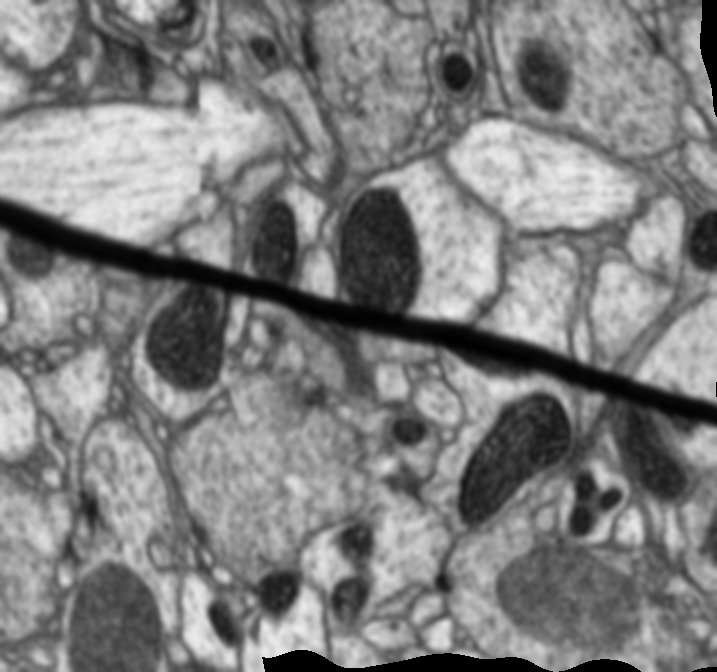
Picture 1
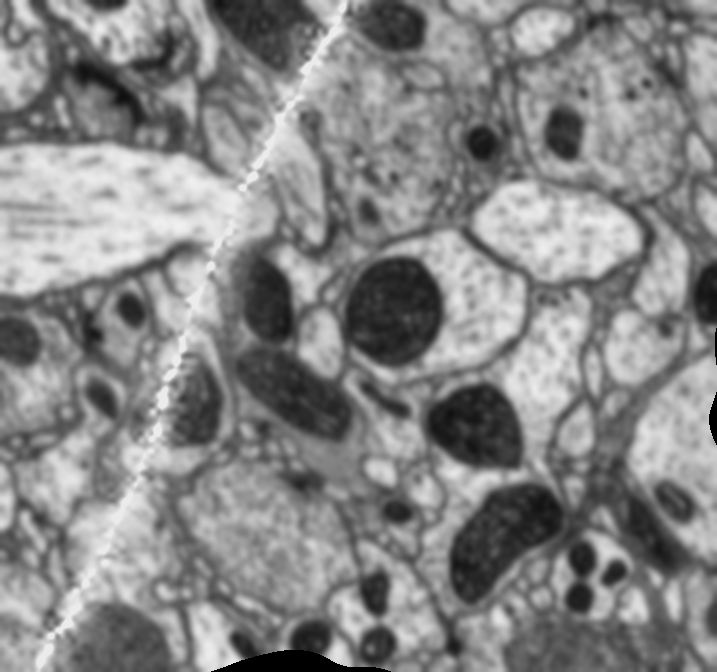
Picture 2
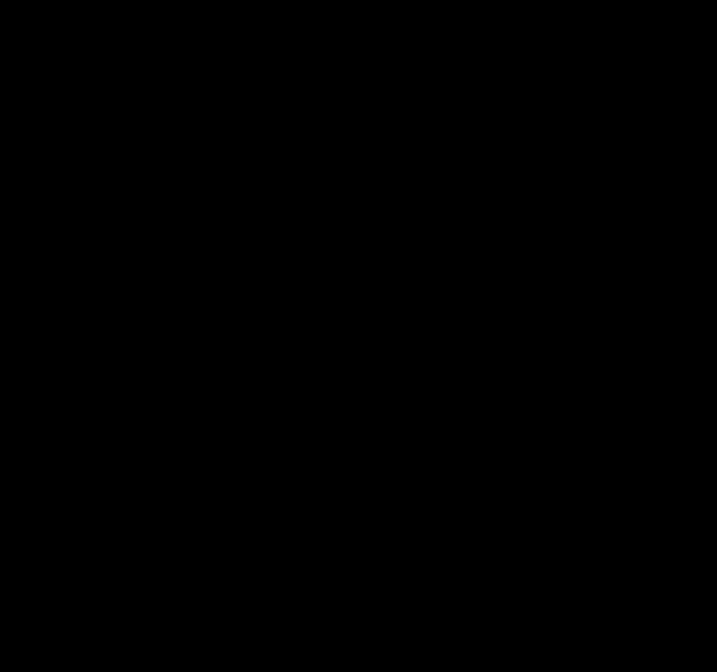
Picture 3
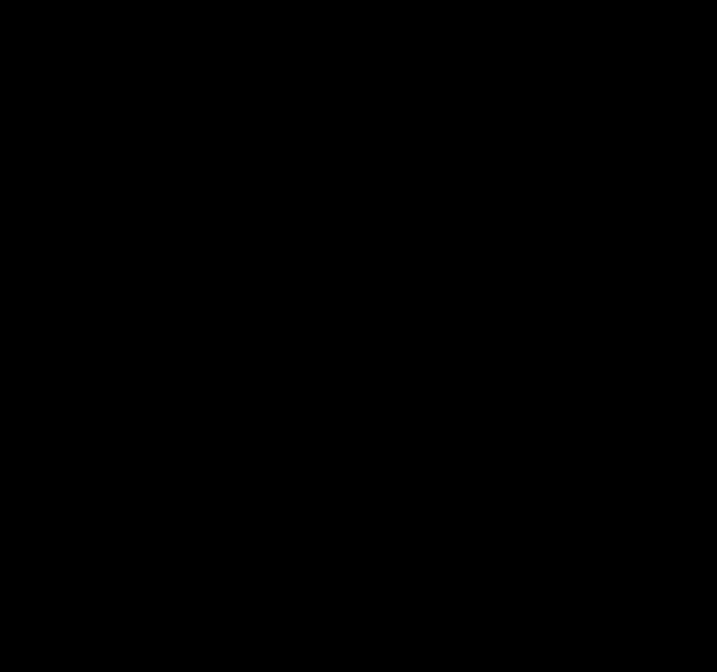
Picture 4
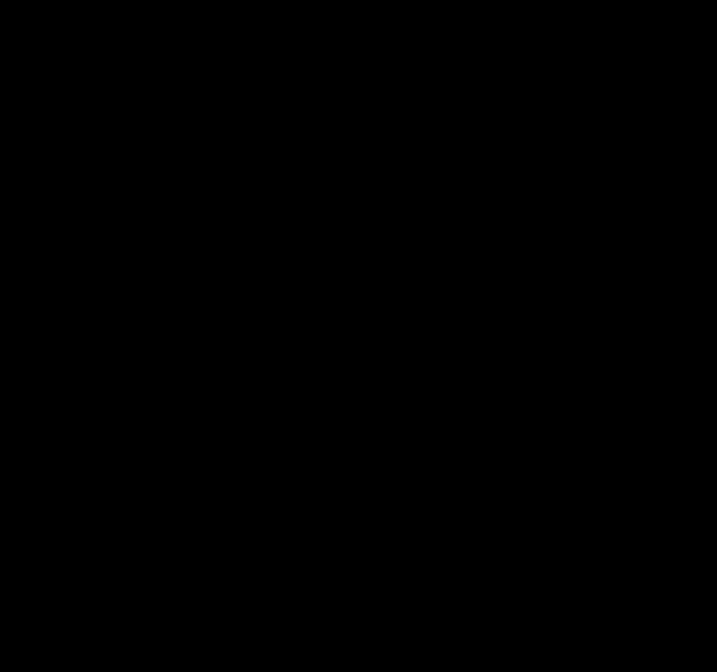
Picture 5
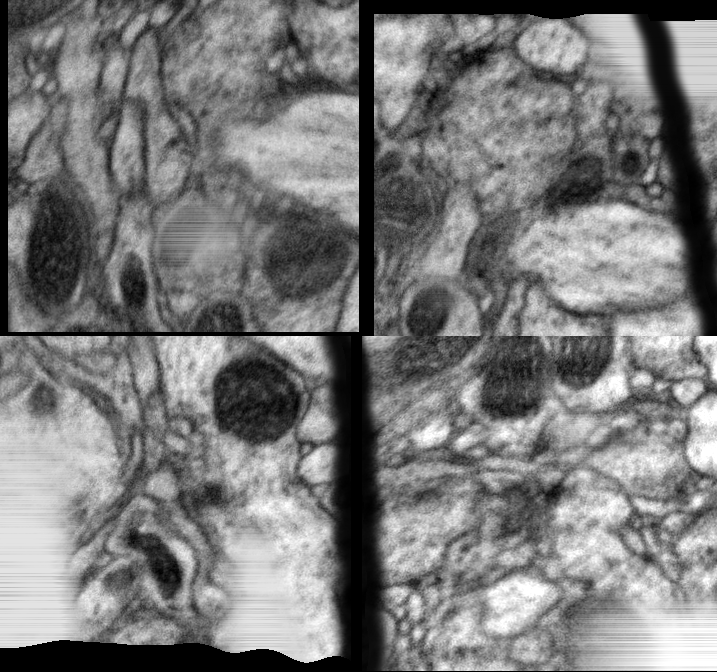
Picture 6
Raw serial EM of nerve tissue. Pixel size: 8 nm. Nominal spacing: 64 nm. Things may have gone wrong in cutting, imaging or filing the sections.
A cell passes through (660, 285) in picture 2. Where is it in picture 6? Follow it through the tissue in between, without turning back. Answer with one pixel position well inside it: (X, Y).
(445, 260)

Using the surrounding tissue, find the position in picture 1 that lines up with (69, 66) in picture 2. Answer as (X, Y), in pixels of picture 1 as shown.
(91, 24)

